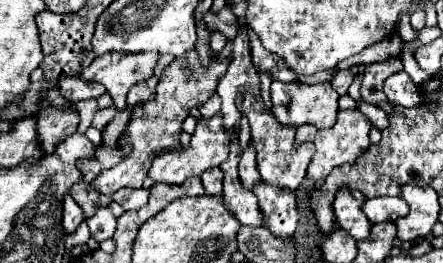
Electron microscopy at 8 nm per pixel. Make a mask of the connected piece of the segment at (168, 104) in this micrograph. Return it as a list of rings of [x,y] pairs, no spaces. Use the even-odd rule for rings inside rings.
[[[194,49],[190,53],[184,53],[182,57],[174,59],[164,69],[164,73],[162,73],[162,77],[158,81],[154,99],[134,107],[128,129],[120,137],[120,145],[130,147],[130,155],[124,155],[120,165],[116,165],[114,169],[100,173],[102,183],[96,181],[98,191],[112,197],[122,187],[140,189],[142,183],[144,183],[144,177],[146,177],[144,169],[148,173],[148,167],[162,153],[162,149],[178,143],[178,135],[182,131],[182,121],[188,117],[188,109],[198,107],[200,103],[204,103],[204,101],[208,101],[212,97],[212,93],[216,91],[218,79],[226,73],[226,67],[228,67],[228,59],[226,61],[216,59],[216,61],[212,61],[212,65],[208,69],[202,69],[198,53]],[[188,69],[192,69],[192,71],[188,71]]]

